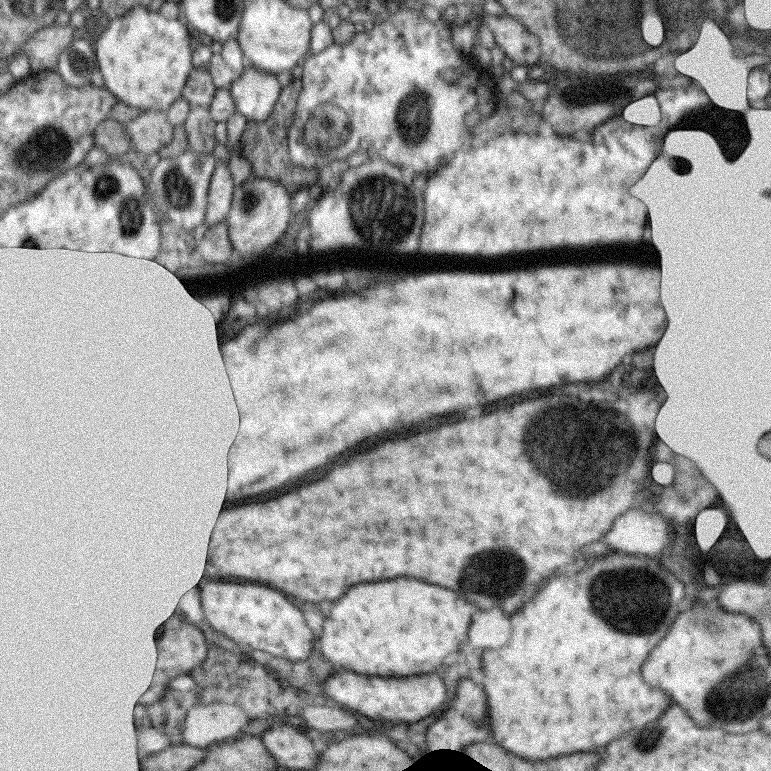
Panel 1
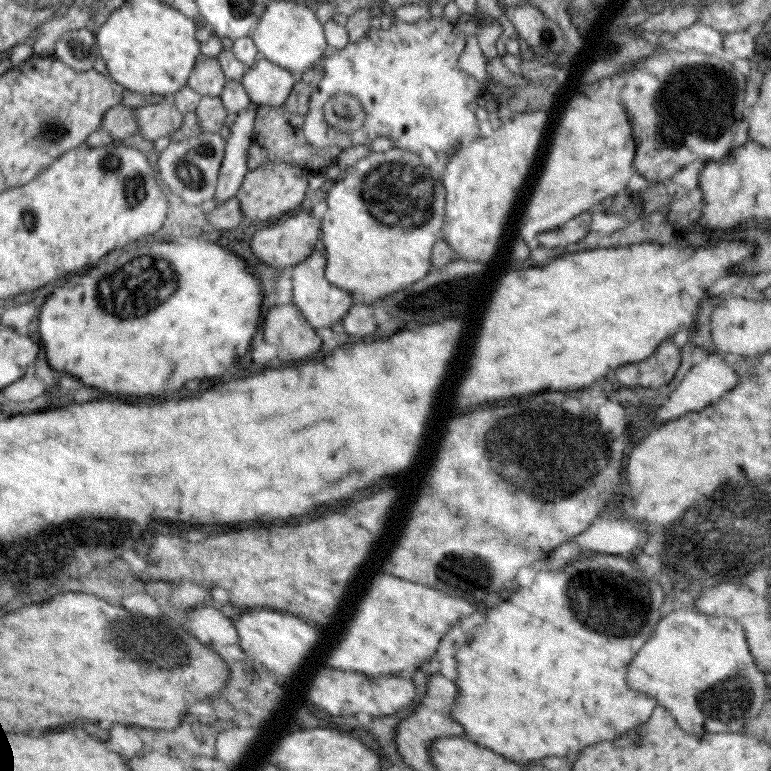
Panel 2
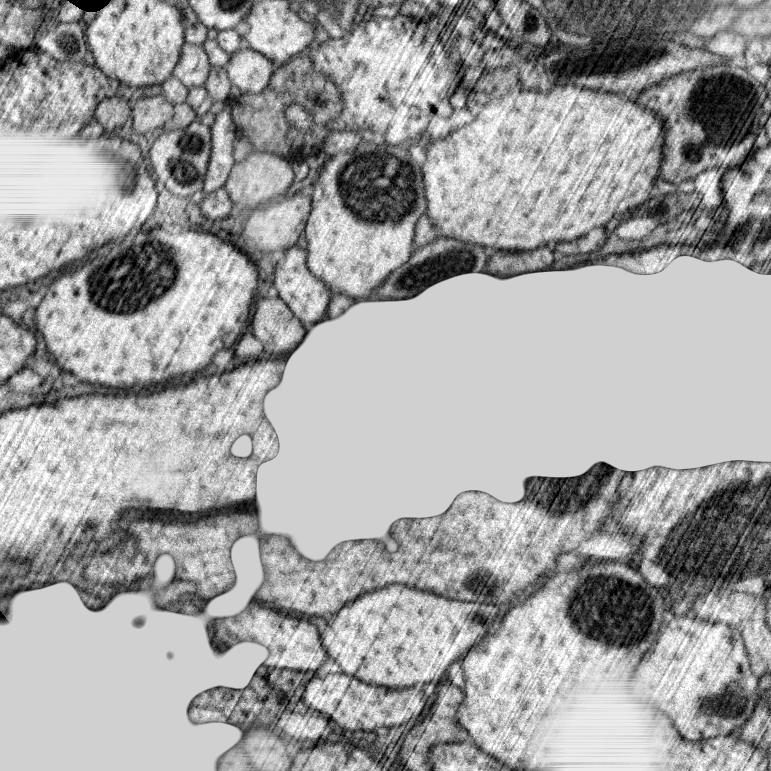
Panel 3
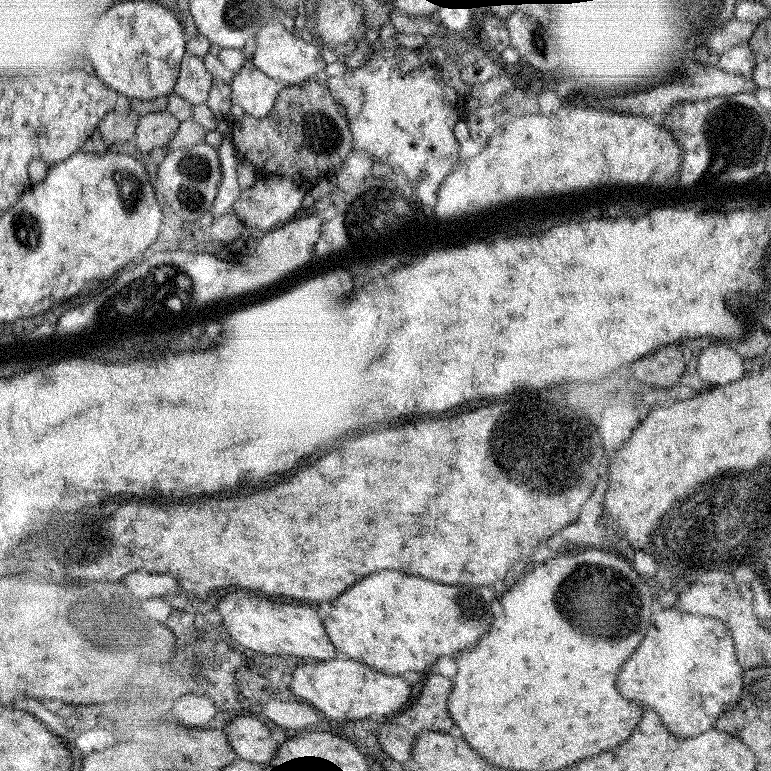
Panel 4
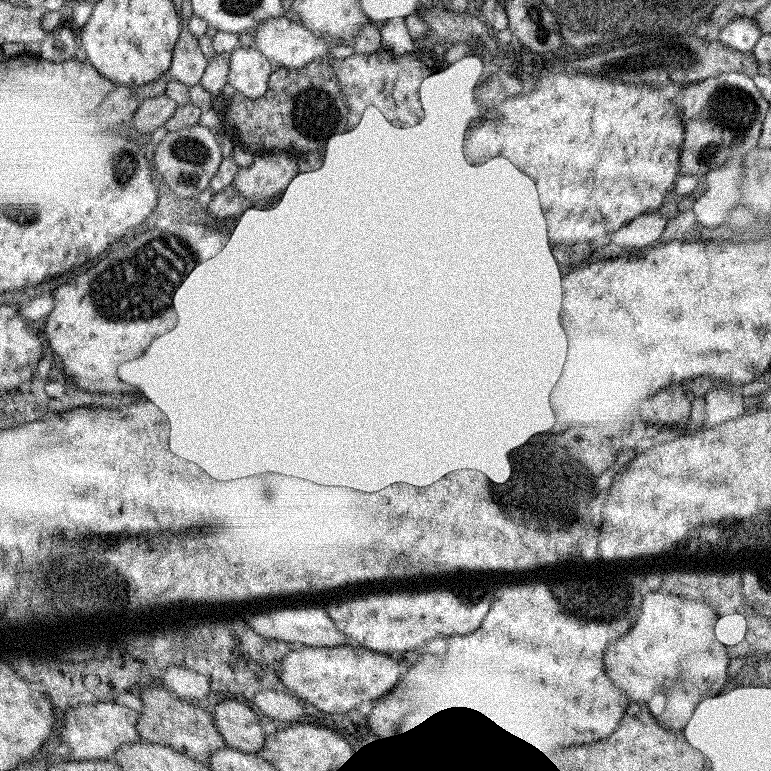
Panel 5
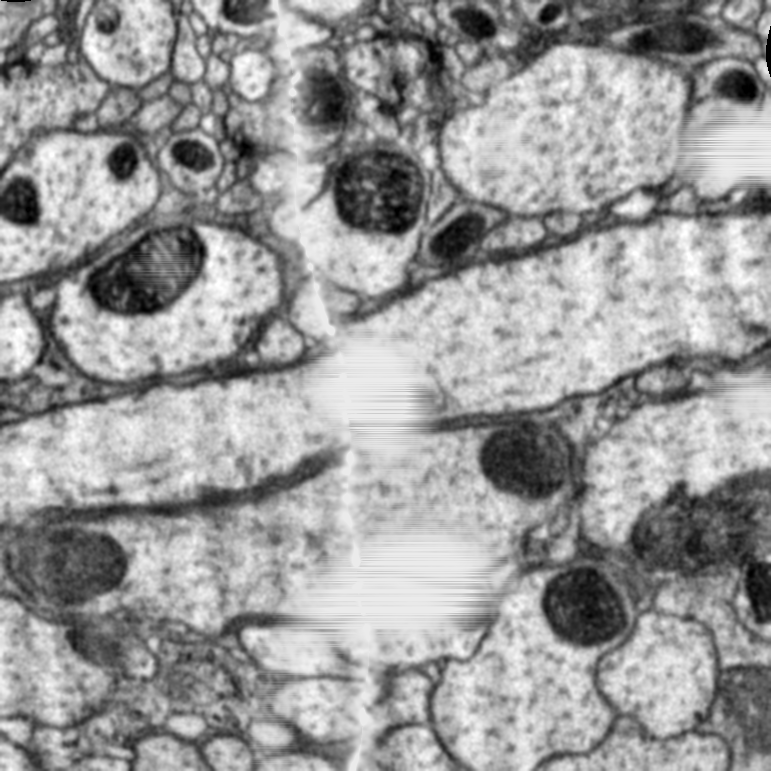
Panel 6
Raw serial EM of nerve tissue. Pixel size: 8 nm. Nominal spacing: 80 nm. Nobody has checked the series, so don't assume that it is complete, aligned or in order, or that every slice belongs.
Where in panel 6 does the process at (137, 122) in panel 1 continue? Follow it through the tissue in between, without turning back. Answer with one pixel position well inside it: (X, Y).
(161, 113)

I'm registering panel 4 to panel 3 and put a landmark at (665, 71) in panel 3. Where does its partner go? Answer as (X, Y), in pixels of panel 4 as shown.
(671, 98)

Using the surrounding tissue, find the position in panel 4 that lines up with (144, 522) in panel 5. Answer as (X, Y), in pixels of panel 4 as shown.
(138, 482)

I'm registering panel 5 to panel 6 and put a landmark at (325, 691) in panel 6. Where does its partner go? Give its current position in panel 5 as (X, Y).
(321, 659)

